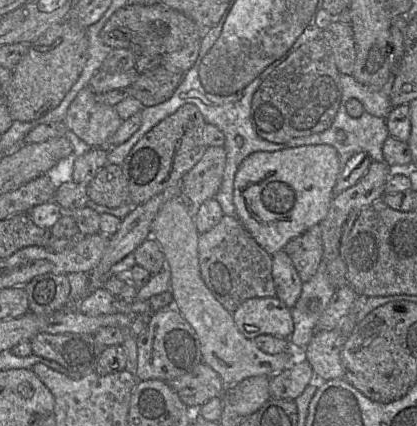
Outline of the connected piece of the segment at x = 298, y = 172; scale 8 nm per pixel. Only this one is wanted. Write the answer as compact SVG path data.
M327 144L305 145L279 151L258 151L240 164L234 179L233 202L236 217L270 255L283 250L286 244L314 225L320 224L328 214L334 197L334 186L340 173L336 149Z

